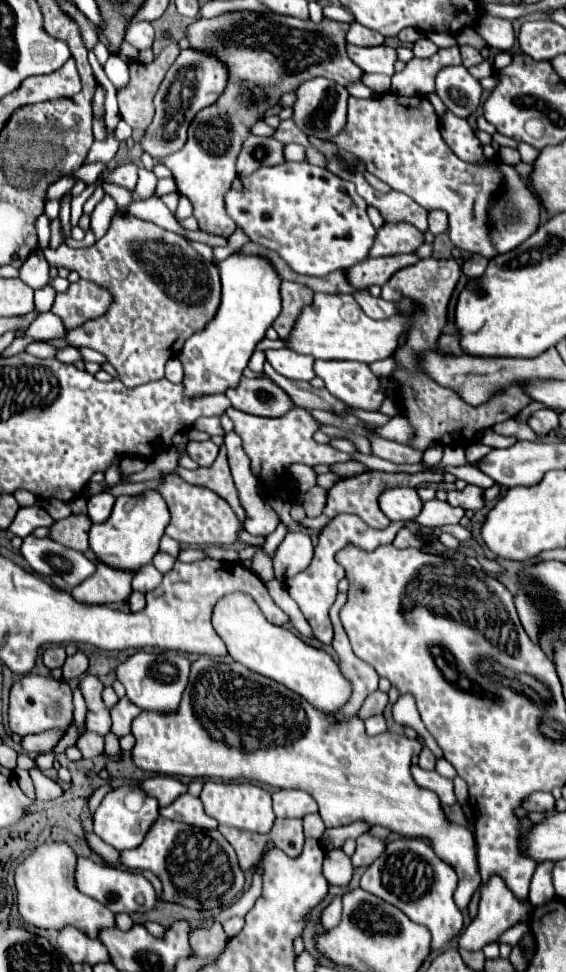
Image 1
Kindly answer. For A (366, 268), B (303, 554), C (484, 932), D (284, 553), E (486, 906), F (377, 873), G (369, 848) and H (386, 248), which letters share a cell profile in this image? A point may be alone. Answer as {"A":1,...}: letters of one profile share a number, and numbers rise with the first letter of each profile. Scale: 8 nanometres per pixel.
{"A":1,"B":2,"C":3,"D":2,"E":3,"F":4,"G":5,"H":6}

